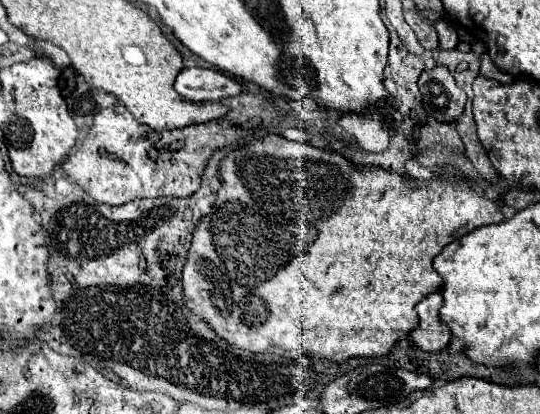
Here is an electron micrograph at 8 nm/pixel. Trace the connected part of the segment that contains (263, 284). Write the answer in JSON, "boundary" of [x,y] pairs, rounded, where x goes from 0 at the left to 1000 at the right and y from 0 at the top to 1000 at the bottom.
{"boundary":[[[491,326],[487,336],[465,341],[454,355],[424,365],[406,394],[409,423],[409,457],[402,461],[402,481],[394,495],[394,514],[372,524],[369,543],[357,558],[354,597],[343,616],[339,640],[339,727],[346,717],[369,717],[376,698],[383,698],[383,679],[406,679],[406,688],[420,688],[420,708],[435,717],[435,737],[465,737],[465,756],[480,756],[487,775],[480,775],[480,795],[487,795],[487,814],[494,814],[494,833],[502,848],[528,872],[546,872],[557,853],[583,867],[606,867],[617,877],[635,877],[650,862],[713,862],[731,829],[750,819],[772,785],[769,737],[791,717],[791,708],[813,703],[813,664],[798,650],[802,626],[850,568],[872,563],[894,543],[931,534],[924,510],[924,486],[902,486],[894,471],[872,461],[865,437],[843,428],[843,408],[828,403],[820,413],[820,432],[809,437],[776,437],[776,432],[750,432],[709,413],[702,403],[661,413],[650,389],[635,374],[587,360],[572,345],[531,341],[517,326]]]}

